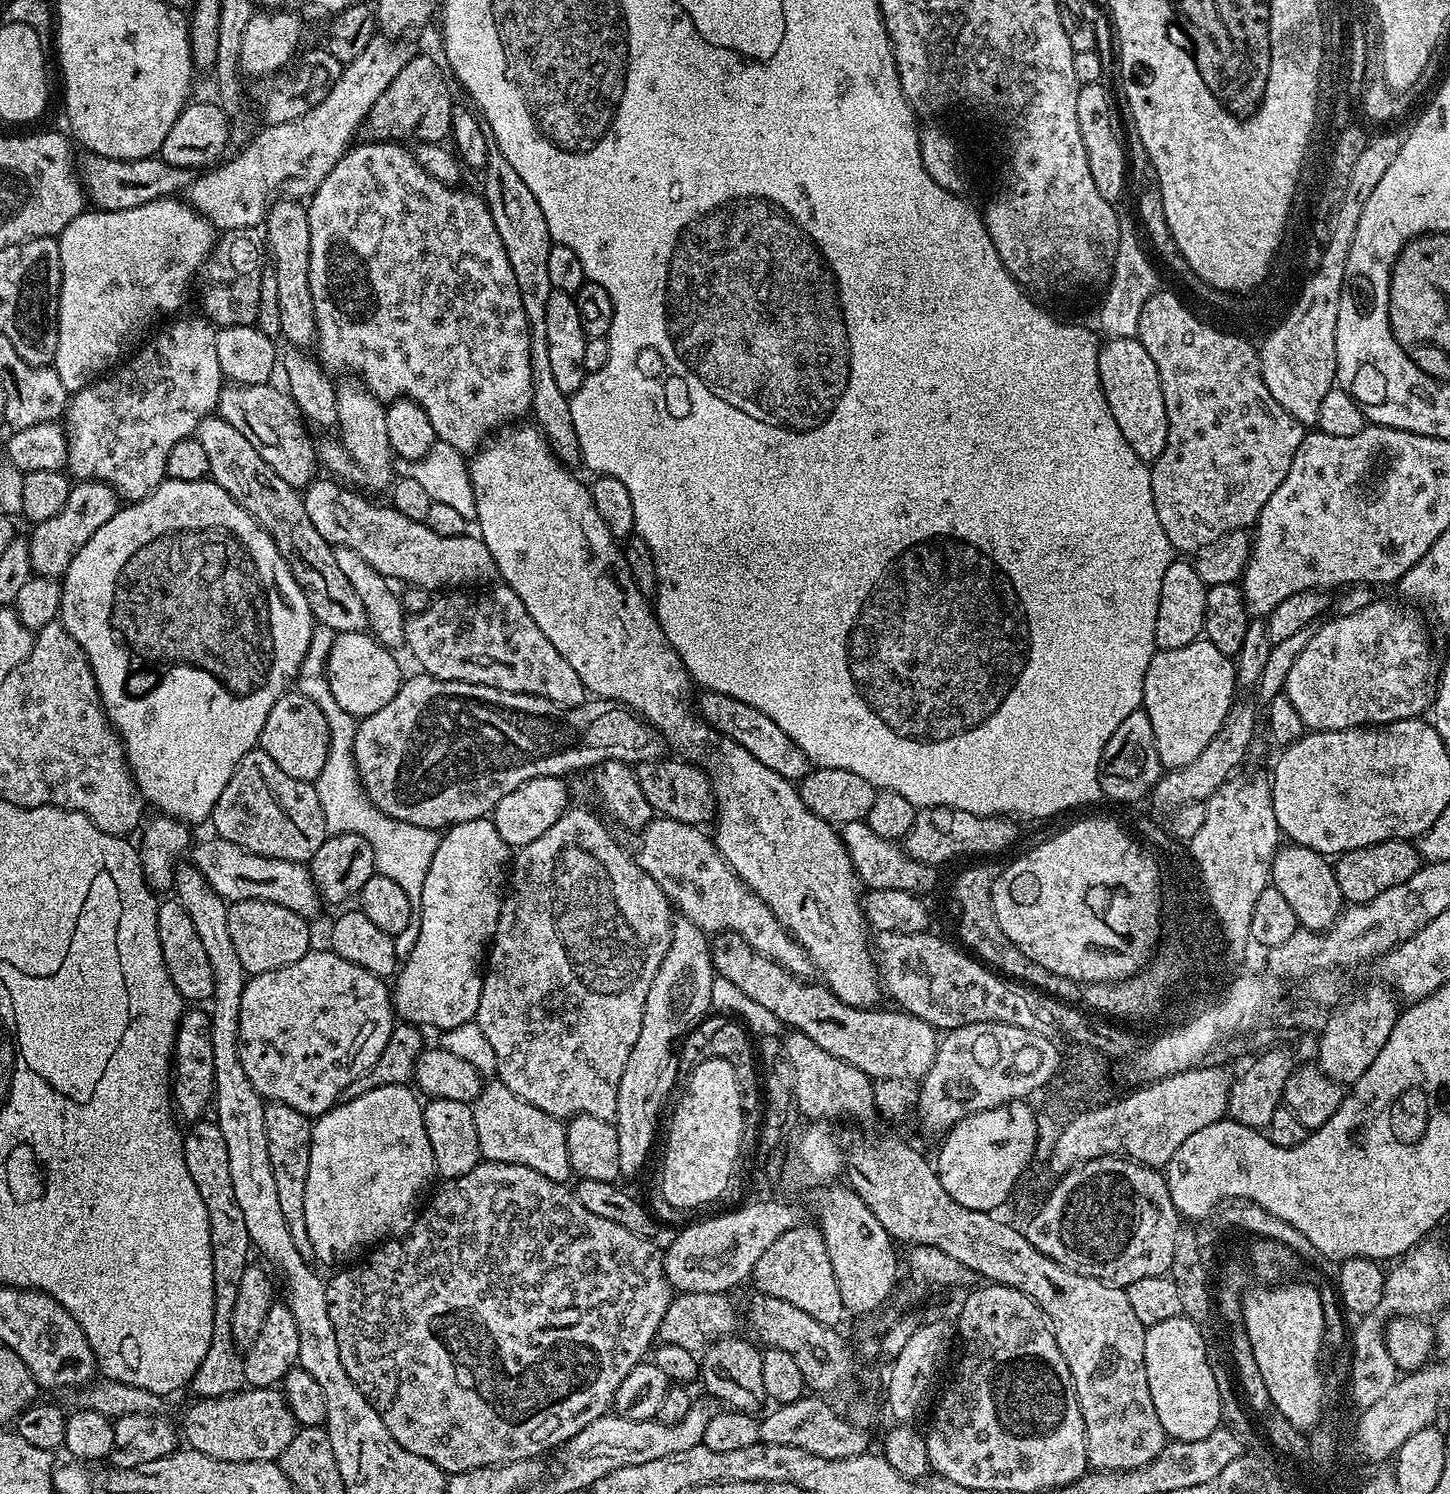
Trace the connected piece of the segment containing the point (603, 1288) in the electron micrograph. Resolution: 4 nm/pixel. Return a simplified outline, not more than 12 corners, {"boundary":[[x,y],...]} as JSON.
{"boundary":[[484,1160],[327,1281],[338,1354],[445,1474],[609,1415],[651,1239]]}

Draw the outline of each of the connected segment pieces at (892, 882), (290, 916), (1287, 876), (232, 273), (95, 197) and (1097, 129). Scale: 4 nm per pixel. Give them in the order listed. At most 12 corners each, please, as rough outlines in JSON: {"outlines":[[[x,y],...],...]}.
{"outlines":[[[863,820],[843,825],[861,885],[925,894],[937,869],[878,838]],[[265,900],[228,904],[245,973],[298,962],[309,921]],[[1288,842],[1270,884],[1300,928],[1324,932],[1342,911],[1329,857]],[[260,228],[223,233],[202,269],[203,315],[255,324]],[[88,154],[78,175],[97,209],[183,193],[193,169],[156,156]],[[1104,82],[1080,85],[1078,128],[1098,194],[1130,184],[1122,108]]]}

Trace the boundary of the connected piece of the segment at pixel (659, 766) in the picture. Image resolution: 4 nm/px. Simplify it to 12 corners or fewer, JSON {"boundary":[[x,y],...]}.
{"boundary":[[683,758],[642,760],[638,786],[653,813],[711,825],[716,795]]}

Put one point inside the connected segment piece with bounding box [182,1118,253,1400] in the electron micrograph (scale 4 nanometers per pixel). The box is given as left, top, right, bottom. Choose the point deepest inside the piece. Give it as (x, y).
(222, 1371)

